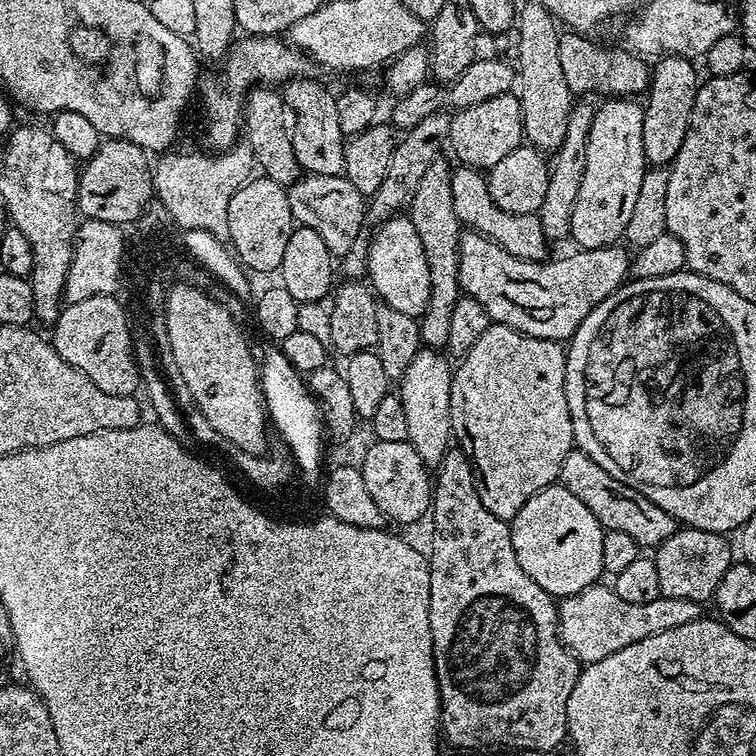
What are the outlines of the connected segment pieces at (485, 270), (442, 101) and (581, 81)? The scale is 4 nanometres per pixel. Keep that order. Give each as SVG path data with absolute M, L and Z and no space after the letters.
M466 230L461 233L459 246L459 282L461 291L481 302L493 323L506 325L530 337L564 342L571 339L590 310L599 305L619 288L629 275L629 253L615 244L610 247L579 249L560 260L533 261L510 254L503 246L494 243L480 232Z
M476 58L452 84L441 86L436 82L425 82L410 92L401 95L397 99L397 104L392 108L390 123L393 129L409 130L418 125L422 118L430 117L430 114L441 110L459 110L470 106L478 106L478 102L486 102L486 98L496 98L507 92L512 92L517 84L518 72L513 65L511 68L504 60Z
M564 34L560 37L558 59L562 62L562 74L566 78L566 86L570 86L574 94L597 92L600 98L636 98L647 93L650 83L650 64L645 57L627 47L603 48L602 45L588 39L592 38L584 34Z

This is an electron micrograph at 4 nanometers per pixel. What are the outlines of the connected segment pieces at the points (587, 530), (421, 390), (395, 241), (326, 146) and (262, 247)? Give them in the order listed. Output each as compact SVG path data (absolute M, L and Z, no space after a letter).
M563 486L543 488L528 499L522 510L518 510L510 527L518 566L522 566L522 570L526 570L526 574L530 574L530 578L534 578L534 582L538 582L538 586L542 586L542 590L549 592L553 598L573 596L601 579L604 572L602 538L605 529L601 528L598 518L594 518L594 514L590 514L590 510L586 510L586 506L582 506L582 502L570 494L570 490Z
M421 347L420 352L414 354L414 362L410 362L406 374L398 381L398 395L406 410L407 441L418 450L418 458L422 458L429 470L439 469L454 440L450 418L450 386L454 368L448 365L447 359L449 357L443 351Z
M399 214L377 227L374 234L376 237L368 244L366 269L371 291L402 314L423 316L430 302L430 266L426 266L426 250L422 250L414 222L407 215Z
M297 78L288 81L282 95L296 115L292 131L293 152L303 171L314 176L339 176L344 170L344 146L346 137L338 126L336 96L328 93L313 78Z
M263 174L241 184L244 185L237 192L235 189L228 198L228 240L231 251L245 269L275 273L282 262L282 254L286 254L286 242L290 242L294 227L288 189Z

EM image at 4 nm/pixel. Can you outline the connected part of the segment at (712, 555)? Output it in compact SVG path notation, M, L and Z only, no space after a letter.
M687 526L677 527L676 533L655 549L658 566L658 586L661 596L686 598L697 602L711 601L718 590L718 582L734 563L729 537L718 532L707 532Z

